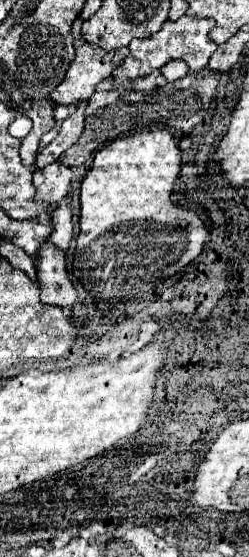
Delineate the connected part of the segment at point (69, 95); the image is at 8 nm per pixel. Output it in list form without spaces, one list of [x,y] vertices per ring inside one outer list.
[[[81,43],[77,47],[77,55],[65,73],[61,85],[49,95],[57,105],[71,105],[79,101],[87,101],[97,83],[111,77],[113,69],[129,55],[127,47],[117,51],[105,51],[101,47],[93,47],[89,43]]]

